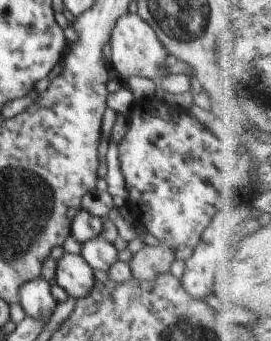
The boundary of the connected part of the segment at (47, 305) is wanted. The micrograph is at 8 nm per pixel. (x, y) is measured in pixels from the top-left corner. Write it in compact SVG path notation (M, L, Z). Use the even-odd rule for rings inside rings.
M42 277L19 287L19 302L31 319L47 324L58 302L51 295L51 285Z

